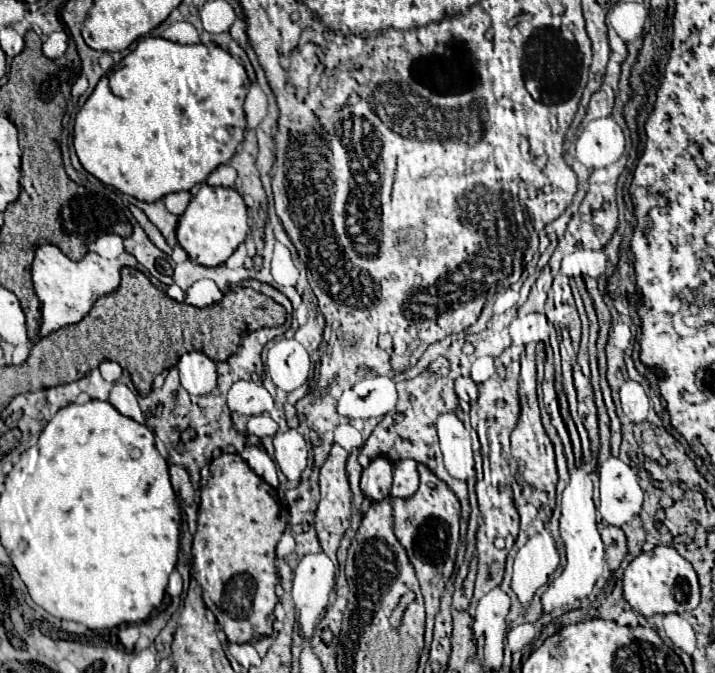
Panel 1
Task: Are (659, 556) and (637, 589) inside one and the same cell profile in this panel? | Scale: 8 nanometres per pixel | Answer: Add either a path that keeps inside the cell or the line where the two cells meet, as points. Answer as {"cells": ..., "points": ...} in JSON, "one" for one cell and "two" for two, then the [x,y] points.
{"cells":"one","points":[[649,586]]}

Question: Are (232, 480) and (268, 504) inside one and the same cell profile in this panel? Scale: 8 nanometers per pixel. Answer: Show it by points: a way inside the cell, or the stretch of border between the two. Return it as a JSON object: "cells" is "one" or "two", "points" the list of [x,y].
{"cells":"one","points":[[242,481],[260,495]]}

